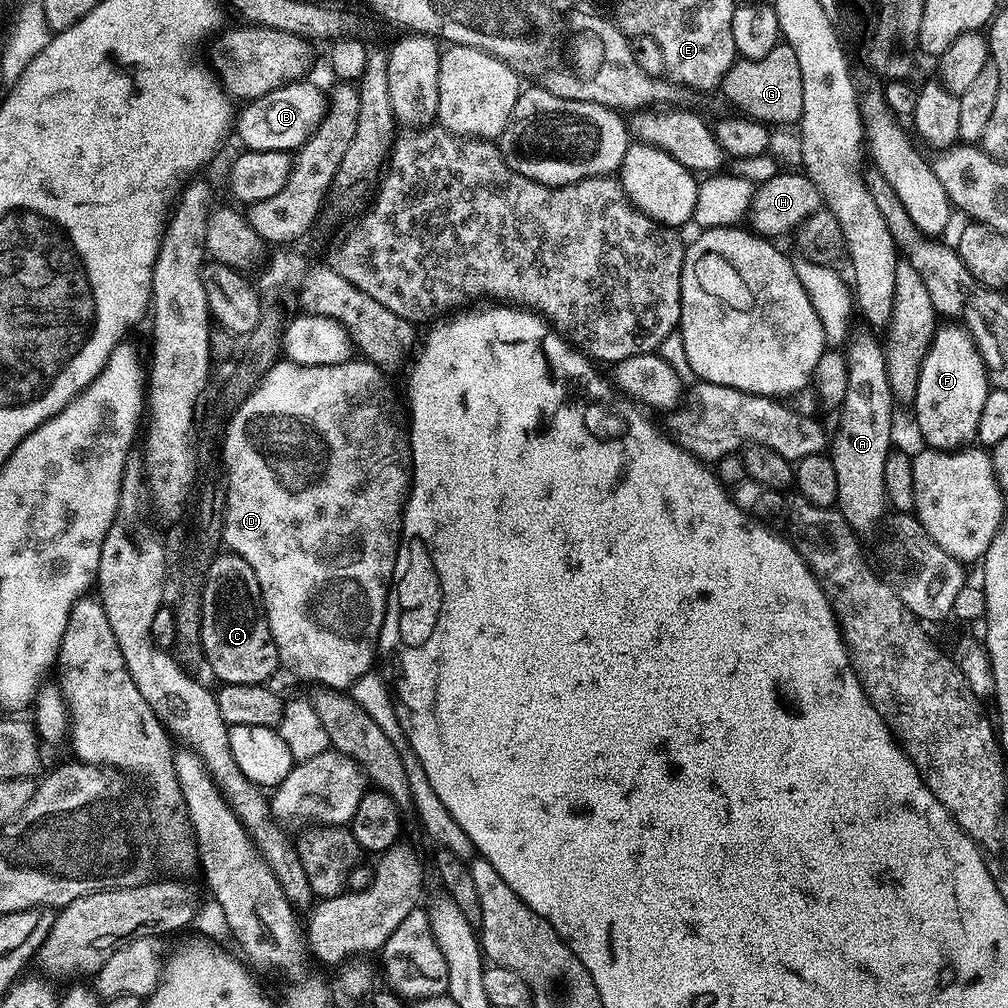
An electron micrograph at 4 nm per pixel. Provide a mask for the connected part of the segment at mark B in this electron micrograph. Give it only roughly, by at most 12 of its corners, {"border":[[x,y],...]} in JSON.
{"border":[[307,79],[247,101],[234,120],[247,151],[298,150],[323,121]]}

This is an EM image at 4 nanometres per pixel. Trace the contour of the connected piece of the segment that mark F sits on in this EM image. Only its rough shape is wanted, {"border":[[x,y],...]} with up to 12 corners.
{"border":[[963,326],[937,327],[914,419],[925,445],[976,440],[988,371]]}

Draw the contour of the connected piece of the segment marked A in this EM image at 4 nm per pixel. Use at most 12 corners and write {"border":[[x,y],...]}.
{"border":[[846,344],[830,440],[836,504],[863,534],[886,509],[894,401],[884,350]]}

